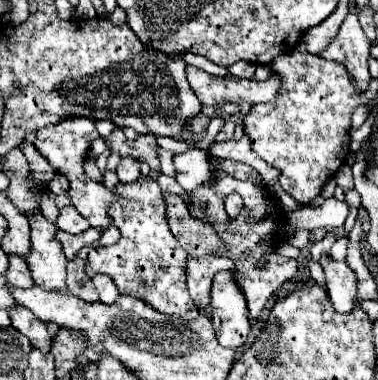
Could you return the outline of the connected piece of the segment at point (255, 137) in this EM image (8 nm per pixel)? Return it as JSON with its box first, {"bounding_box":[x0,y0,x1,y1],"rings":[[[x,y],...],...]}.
{"bounding_box":[244,49,362,203],"rings":[[[294,49],[276,57],[270,67],[282,77],[282,89],[272,103],[252,105],[250,113],[244,117],[244,133],[252,141],[252,151],[280,171],[280,185],[284,191],[298,203],[310,203],[316,195],[320,195],[324,183],[346,161],[350,151],[350,117],[362,99],[348,71],[338,61],[328,61]]]}

